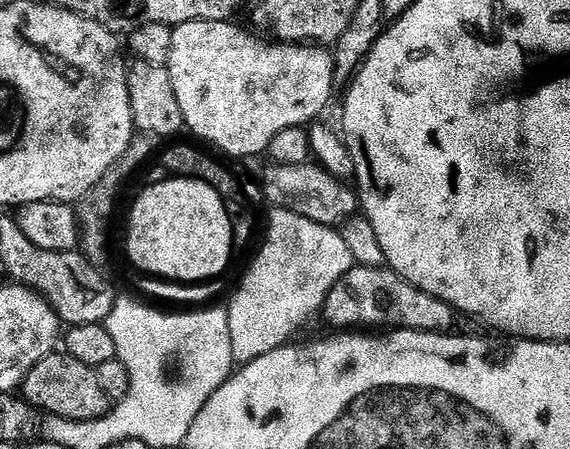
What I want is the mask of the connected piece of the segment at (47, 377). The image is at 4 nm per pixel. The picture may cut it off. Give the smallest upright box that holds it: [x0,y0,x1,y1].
[22,350,114,420]

